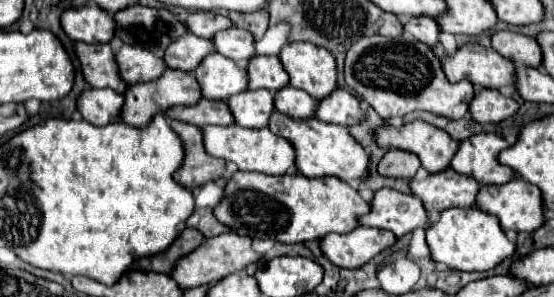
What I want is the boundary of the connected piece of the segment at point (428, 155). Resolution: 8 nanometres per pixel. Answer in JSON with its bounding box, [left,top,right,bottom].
[375,120,457,174]

